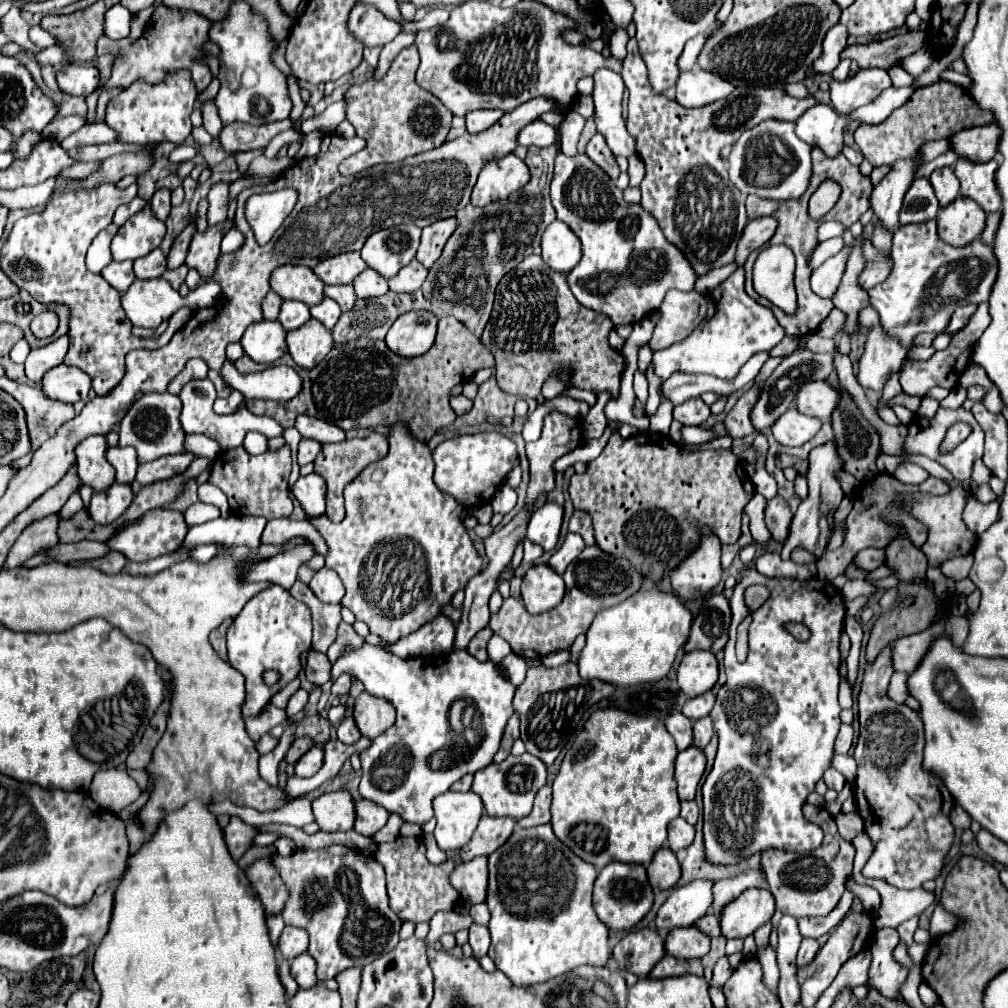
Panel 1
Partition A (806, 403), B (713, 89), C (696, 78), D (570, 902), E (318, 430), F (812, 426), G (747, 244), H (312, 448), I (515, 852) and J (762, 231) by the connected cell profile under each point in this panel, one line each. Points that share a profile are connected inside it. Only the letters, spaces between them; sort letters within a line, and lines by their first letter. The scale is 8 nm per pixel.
A
B C
D I
E
F
G J
H

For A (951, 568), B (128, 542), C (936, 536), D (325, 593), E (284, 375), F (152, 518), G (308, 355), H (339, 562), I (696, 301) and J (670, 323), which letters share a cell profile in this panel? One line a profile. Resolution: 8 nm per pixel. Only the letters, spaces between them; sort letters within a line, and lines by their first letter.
A
B F
C
D
E
G
H
I J

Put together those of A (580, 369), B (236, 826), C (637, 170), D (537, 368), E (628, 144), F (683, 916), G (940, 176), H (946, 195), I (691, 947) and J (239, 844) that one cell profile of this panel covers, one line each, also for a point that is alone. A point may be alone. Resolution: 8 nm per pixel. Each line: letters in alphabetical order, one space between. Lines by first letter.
A D
B J
C
E
F
G H
I

